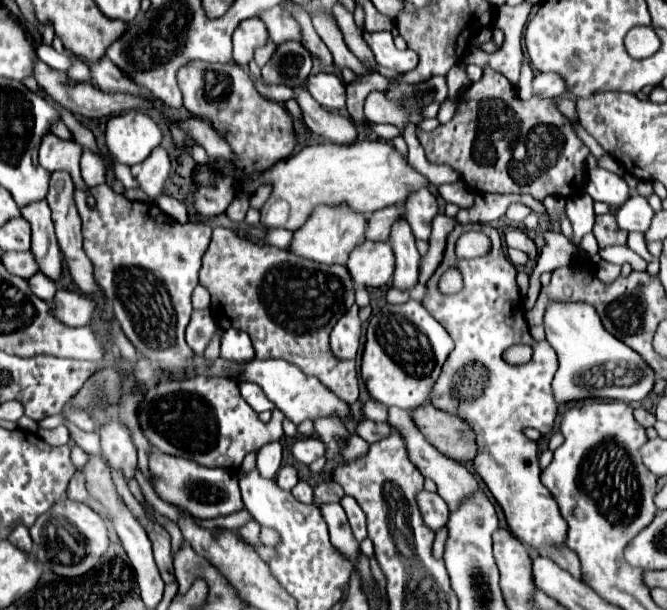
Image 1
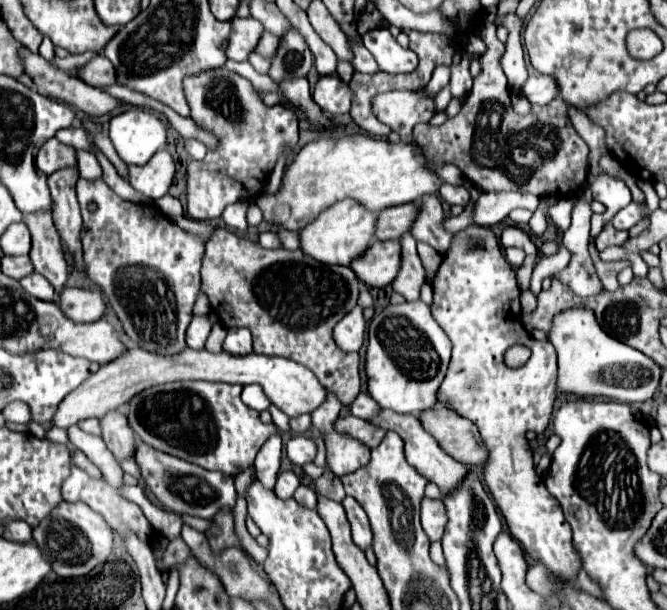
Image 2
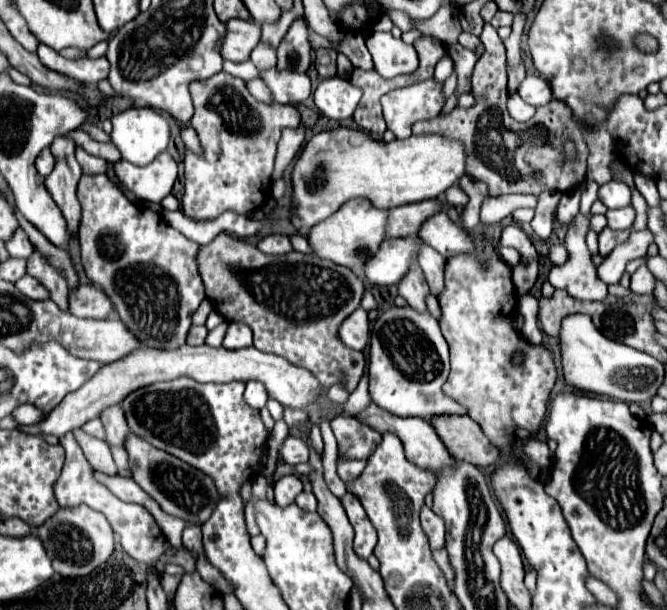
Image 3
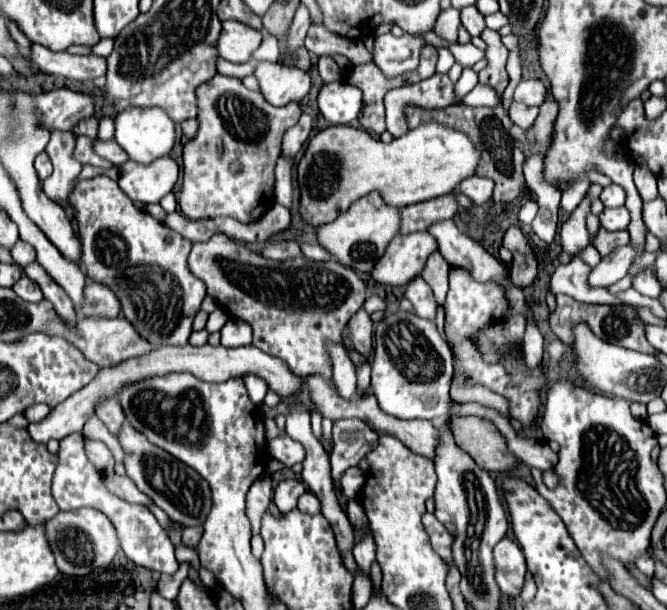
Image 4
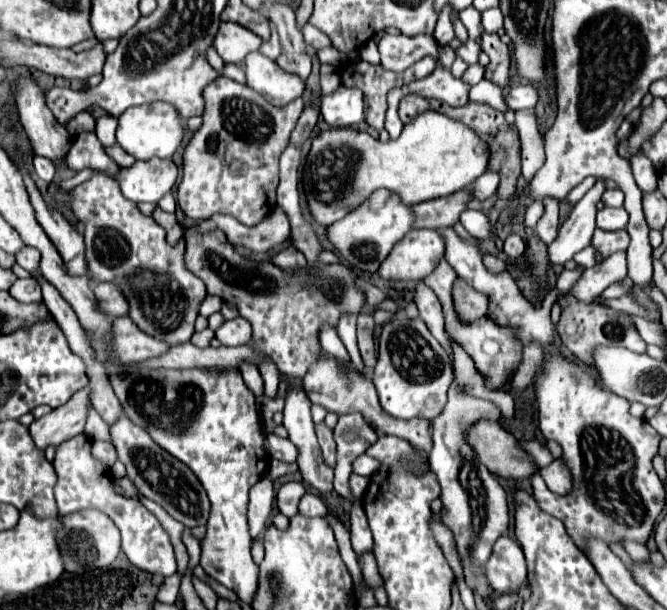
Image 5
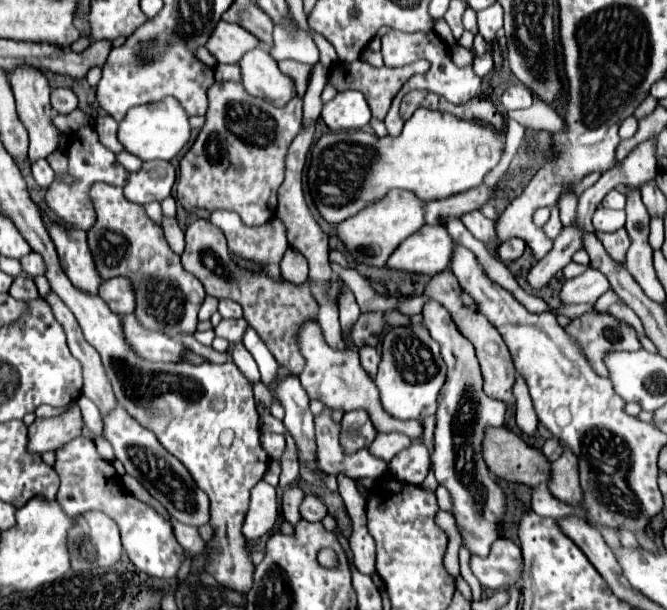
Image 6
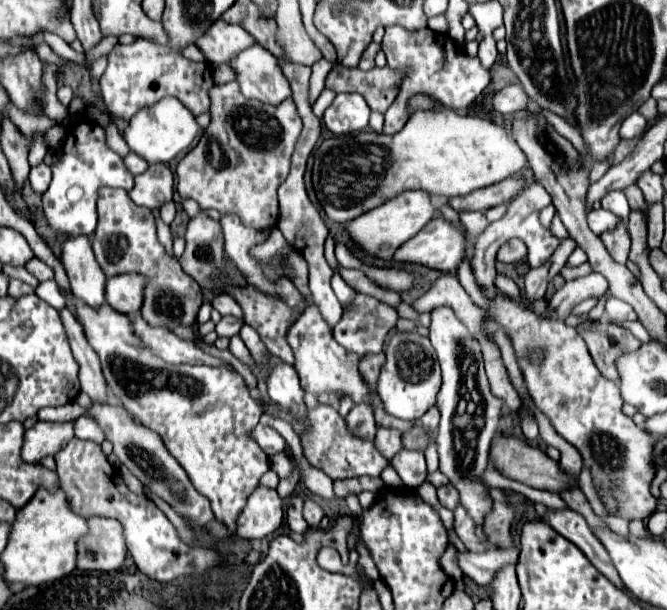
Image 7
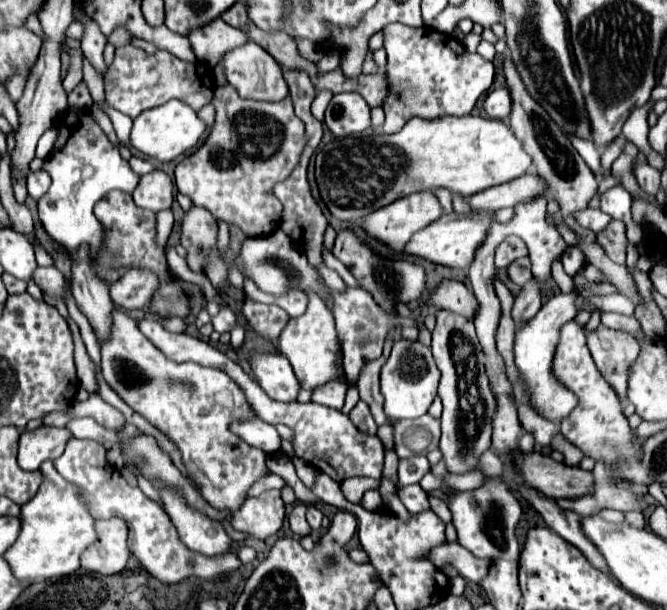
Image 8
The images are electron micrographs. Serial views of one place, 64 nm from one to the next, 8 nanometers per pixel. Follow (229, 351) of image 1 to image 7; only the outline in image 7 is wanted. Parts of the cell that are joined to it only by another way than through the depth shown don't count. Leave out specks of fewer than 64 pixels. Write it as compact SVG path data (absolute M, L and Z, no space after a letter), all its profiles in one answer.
M224 316L218 324L216 324L216 334L218 336L226 336L226 338L232 338L240 332L242 328L242 320L240 318L234 318L234 316Z

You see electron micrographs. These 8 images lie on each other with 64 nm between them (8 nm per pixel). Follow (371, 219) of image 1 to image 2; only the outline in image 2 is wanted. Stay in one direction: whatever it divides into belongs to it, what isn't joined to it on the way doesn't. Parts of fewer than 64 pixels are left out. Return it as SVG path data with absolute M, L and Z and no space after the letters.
M414 202L384 208L382 212L378 212L378 232L374 236L378 240L398 240L404 232L410 230L416 214L418 204Z

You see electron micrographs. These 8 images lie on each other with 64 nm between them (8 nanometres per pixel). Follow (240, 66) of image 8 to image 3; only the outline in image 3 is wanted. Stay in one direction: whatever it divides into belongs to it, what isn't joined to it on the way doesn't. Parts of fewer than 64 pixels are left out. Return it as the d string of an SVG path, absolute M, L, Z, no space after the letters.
M270 68L260 72L266 86L272 90L276 102L280 104L302 104L310 96L310 78L308 74L298 74L292 70L276 70Z

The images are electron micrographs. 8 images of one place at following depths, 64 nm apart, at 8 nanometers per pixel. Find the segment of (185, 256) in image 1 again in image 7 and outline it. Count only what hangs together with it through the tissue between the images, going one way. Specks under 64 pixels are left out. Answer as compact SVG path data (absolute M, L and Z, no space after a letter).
M108 186L98 190L98 226L92 232L90 242L96 254L96 262L108 278L124 272L138 272L150 278L146 282L144 302L140 308L140 314L148 324L164 326L168 330L174 330L180 324L194 326L202 304L202 290L198 282L180 268L178 260L168 256L164 246L158 242L152 212L136 206L126 190Z

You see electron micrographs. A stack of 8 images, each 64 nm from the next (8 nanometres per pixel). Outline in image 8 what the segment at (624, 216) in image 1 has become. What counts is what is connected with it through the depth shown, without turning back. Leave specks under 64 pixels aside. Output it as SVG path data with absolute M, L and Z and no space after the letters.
M586 208L586 210L582 210L582 212L576 214L576 220L580 222L580 226L590 228L592 232L598 234L598 232L602 232L608 226L608 222L612 220L612 216L606 216L600 210L594 210L594 208Z

